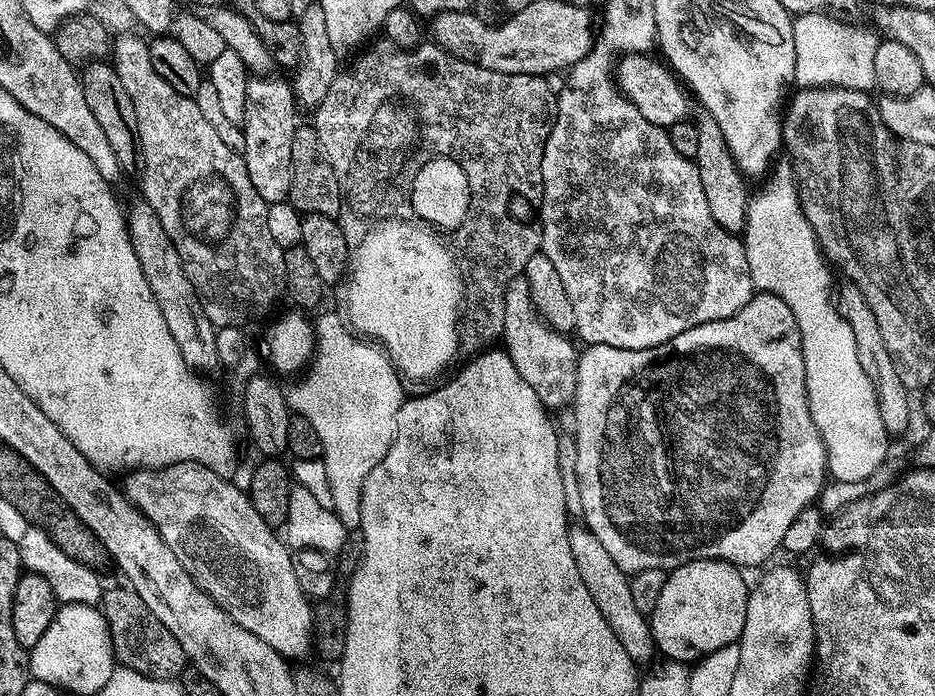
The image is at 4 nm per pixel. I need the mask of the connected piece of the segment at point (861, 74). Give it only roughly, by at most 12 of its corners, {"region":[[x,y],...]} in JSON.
{"region":[[793,19],[801,89],[875,89],[877,33]]}

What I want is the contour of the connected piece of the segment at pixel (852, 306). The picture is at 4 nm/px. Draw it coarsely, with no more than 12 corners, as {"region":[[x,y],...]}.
{"region":[[856,284],[834,305],[850,326],[889,435],[909,422],[909,389],[898,377],[878,320]]}

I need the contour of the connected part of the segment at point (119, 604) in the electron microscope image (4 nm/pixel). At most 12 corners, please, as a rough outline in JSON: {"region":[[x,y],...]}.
{"region":[[133,588],[101,593],[115,661],[158,680],[183,675],[178,640]]}

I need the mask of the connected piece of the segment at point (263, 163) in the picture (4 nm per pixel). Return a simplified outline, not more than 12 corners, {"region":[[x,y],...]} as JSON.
{"region":[[287,79],[248,80],[246,174],[287,201],[298,105]]}

